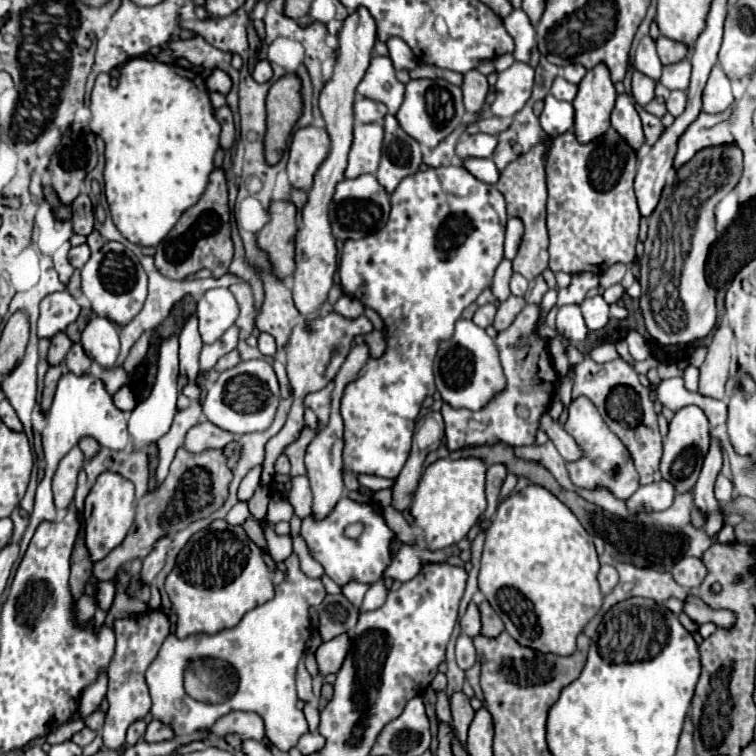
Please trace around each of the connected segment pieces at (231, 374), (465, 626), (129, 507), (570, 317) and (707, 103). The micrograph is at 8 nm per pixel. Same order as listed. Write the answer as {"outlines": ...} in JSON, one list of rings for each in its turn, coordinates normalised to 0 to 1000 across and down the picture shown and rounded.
{"outlines":[[[[343,475],[319,478],[316,483],[295,491],[290,501],[276,512],[269,528],[269,546],[290,567],[319,578],[324,573],[351,570],[361,560],[369,528],[372,528],[372,515],[358,480]]],[[[628,795],[620,798],[620,803],[618,803],[618,808],[615,808],[615,813],[610,816],[607,824],[610,824],[610,835],[615,840],[620,840],[620,843],[634,840],[634,835],[636,835],[636,819],[634,819],[634,803],[631,803]]],[[[134,626],[112,657],[112,724],[120,742],[134,742],[144,729],[149,729],[165,713],[171,694],[176,692],[176,663],[179,649],[168,634],[155,626]]],[[[747,403],[737,414],[737,438],[750,446],[753,451],[774,451],[776,446],[776,433],[769,419],[766,403]]],[[[948,83],[938,99],[938,107],[930,118],[930,142],[927,147],[933,149],[954,149],[970,136],[970,123],[967,123],[967,107],[956,97],[954,86]]]]}

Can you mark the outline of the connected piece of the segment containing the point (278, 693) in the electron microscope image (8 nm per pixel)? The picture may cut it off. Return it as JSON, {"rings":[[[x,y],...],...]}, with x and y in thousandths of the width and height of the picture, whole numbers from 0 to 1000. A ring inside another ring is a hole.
{"rings":[[[390,731],[377,739],[377,747],[380,747],[380,763],[372,774],[364,776],[364,790],[358,795],[353,795],[351,800],[343,800],[340,806],[332,806],[329,811],[324,811],[324,816],[311,829],[295,832],[284,840],[261,837],[261,840],[247,843],[247,845],[234,845],[231,840],[224,840],[218,845],[208,872],[197,880],[192,898],[194,898],[194,906],[197,906],[200,925],[202,925],[202,935],[200,935],[202,948],[210,951],[213,956],[224,959],[231,967],[231,972],[239,972],[239,970],[253,972],[253,970],[269,967],[269,964],[279,962],[290,948],[300,946],[303,940],[335,940],[335,943],[340,943],[348,951],[351,975],[372,993],[382,993],[385,988],[390,988],[396,975],[406,967],[406,954],[401,948],[401,940],[396,940],[390,935],[390,930],[393,930],[390,890],[393,890],[393,880],[401,869],[406,845],[411,843],[409,803],[422,800],[433,784],[427,782],[425,766],[409,766],[396,753],[396,739],[393,739]],[[245,914],[255,925],[253,922],[242,925]],[[239,925],[242,925],[242,938],[234,935],[234,927],[239,927]]]}

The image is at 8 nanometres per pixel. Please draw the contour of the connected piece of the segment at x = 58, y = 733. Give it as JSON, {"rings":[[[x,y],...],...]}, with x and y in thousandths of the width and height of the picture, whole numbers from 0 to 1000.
{"rings":[[[104,951],[104,954],[91,954],[91,956],[83,956],[78,964],[73,964],[73,967],[67,967],[65,972],[62,972],[62,983],[65,985],[73,985],[73,983],[83,983],[83,980],[91,980],[102,967],[107,967],[112,959],[110,959],[110,954]]]}

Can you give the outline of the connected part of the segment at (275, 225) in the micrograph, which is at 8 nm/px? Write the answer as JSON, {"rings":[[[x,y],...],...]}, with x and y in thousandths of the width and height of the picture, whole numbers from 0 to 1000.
{"rings":[[[361,266],[356,295],[340,308],[340,321],[358,337],[361,358],[380,366],[390,358],[390,271],[385,266]]]}

